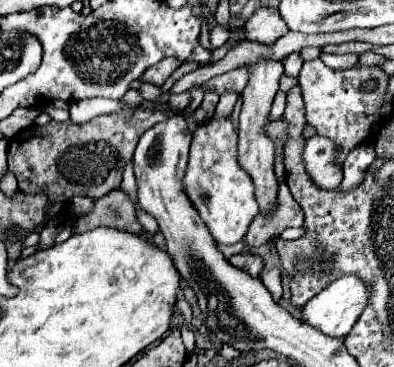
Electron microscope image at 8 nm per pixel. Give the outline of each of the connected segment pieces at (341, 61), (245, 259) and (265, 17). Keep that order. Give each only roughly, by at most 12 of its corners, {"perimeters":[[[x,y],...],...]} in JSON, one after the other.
{"perimeters":[[[321,53],[320,59],[330,68],[349,69],[359,55]],[[250,253],[232,255],[234,267],[258,277],[264,269],[262,257]],[[260,7],[244,23],[248,41],[272,45],[288,33],[276,7]]]}

